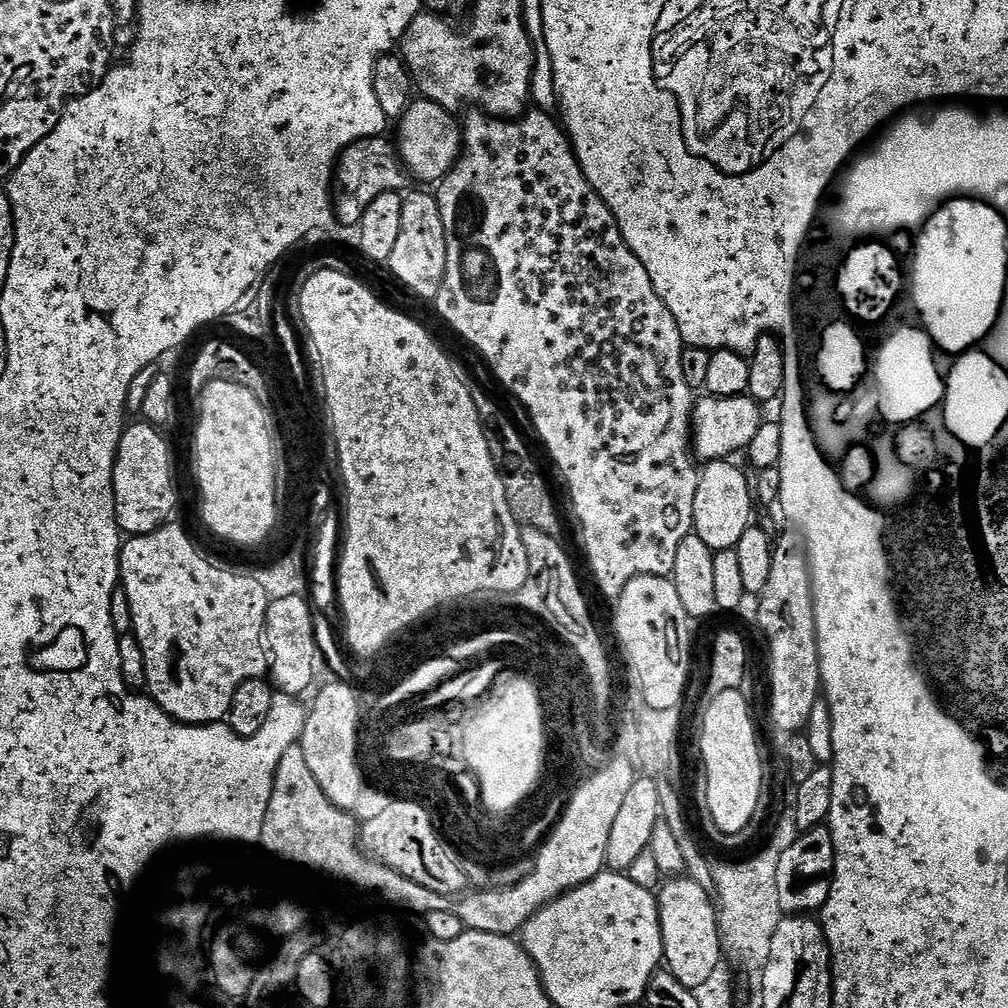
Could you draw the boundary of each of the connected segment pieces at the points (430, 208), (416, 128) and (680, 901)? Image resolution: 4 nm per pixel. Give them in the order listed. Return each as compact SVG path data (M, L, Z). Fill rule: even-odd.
M409 191L402 202L402 226L398 229L398 242L390 254L387 267L416 296L428 302L435 301L446 274L446 230L438 210L435 195L429 192Z
M416 98L398 120L398 155L407 171L420 180L439 182L456 165L462 151L462 128L453 113L432 100Z
M672 878L659 889L660 925L667 971L693 990L700 988L722 967L720 917L713 897L696 880Z

